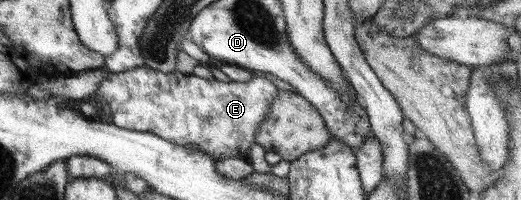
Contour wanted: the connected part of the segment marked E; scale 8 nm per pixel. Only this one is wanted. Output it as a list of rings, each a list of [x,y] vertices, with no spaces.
[[[137,67],[125,72],[111,73],[99,81],[97,92],[107,100],[113,124],[134,132],[151,132],[177,145],[193,145],[195,149],[209,153],[215,159],[240,158],[249,161],[249,147],[256,142],[255,134],[260,122],[267,117],[269,105],[277,93],[275,84],[263,75],[256,75],[247,82],[224,82],[183,74],[175,70],[169,74],[155,69]]]

